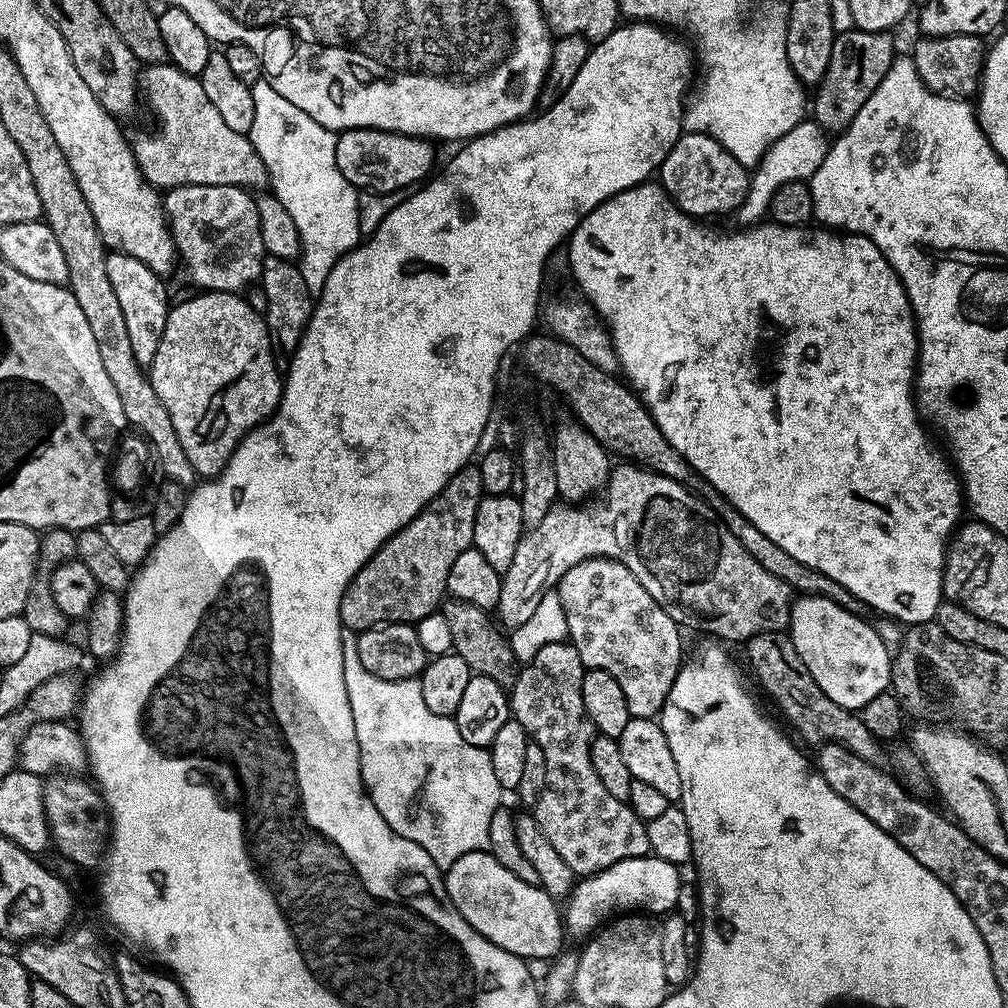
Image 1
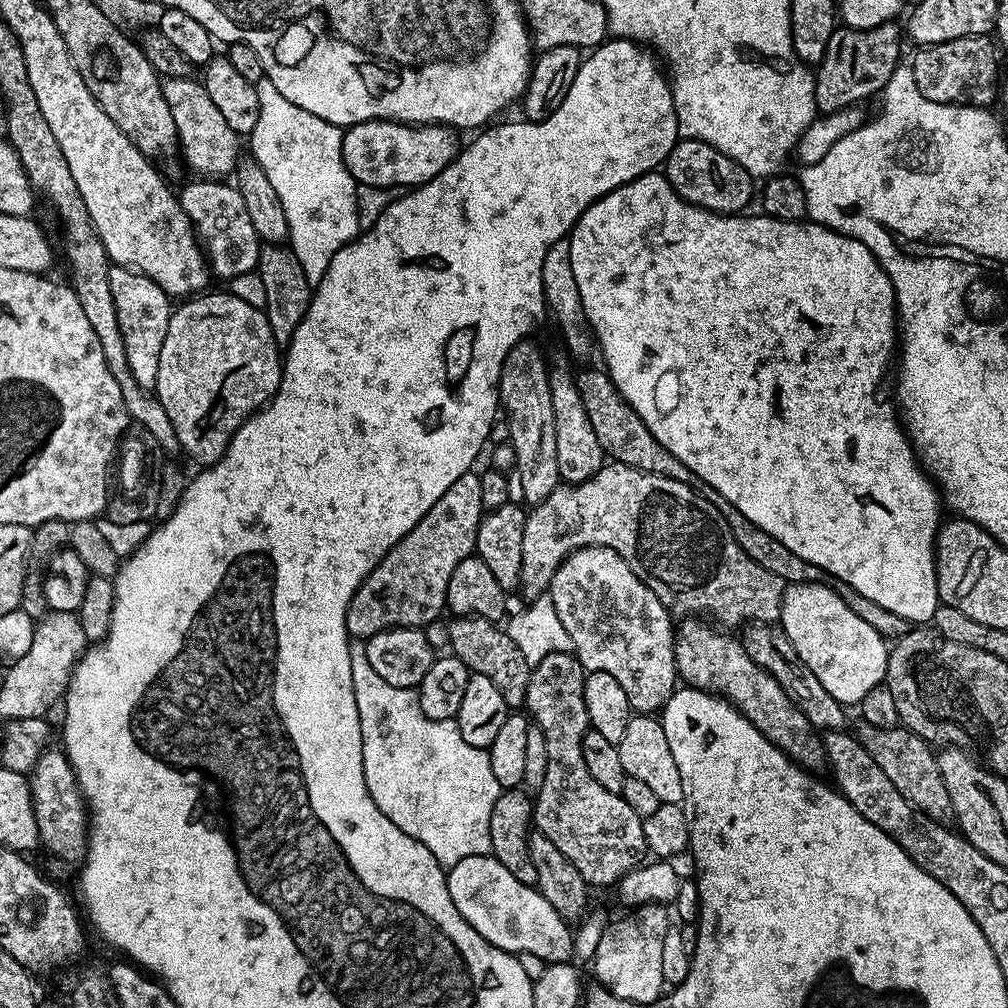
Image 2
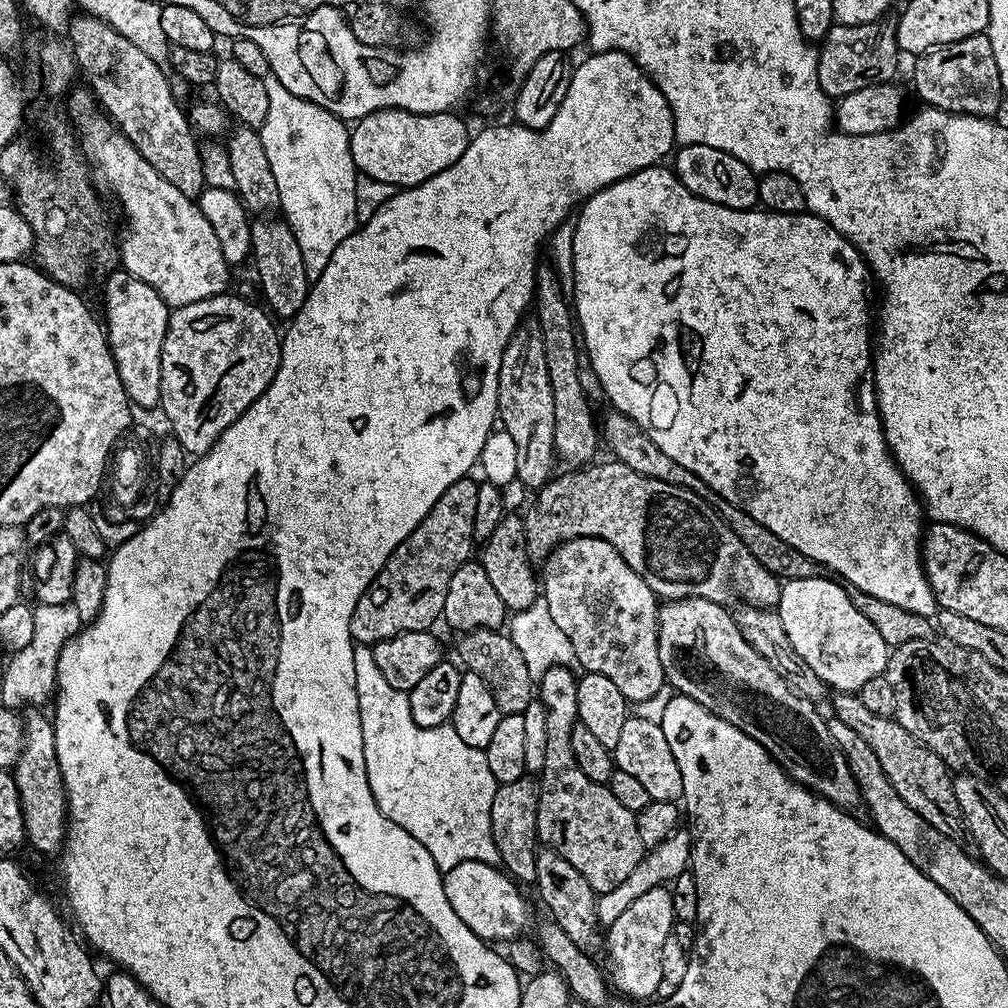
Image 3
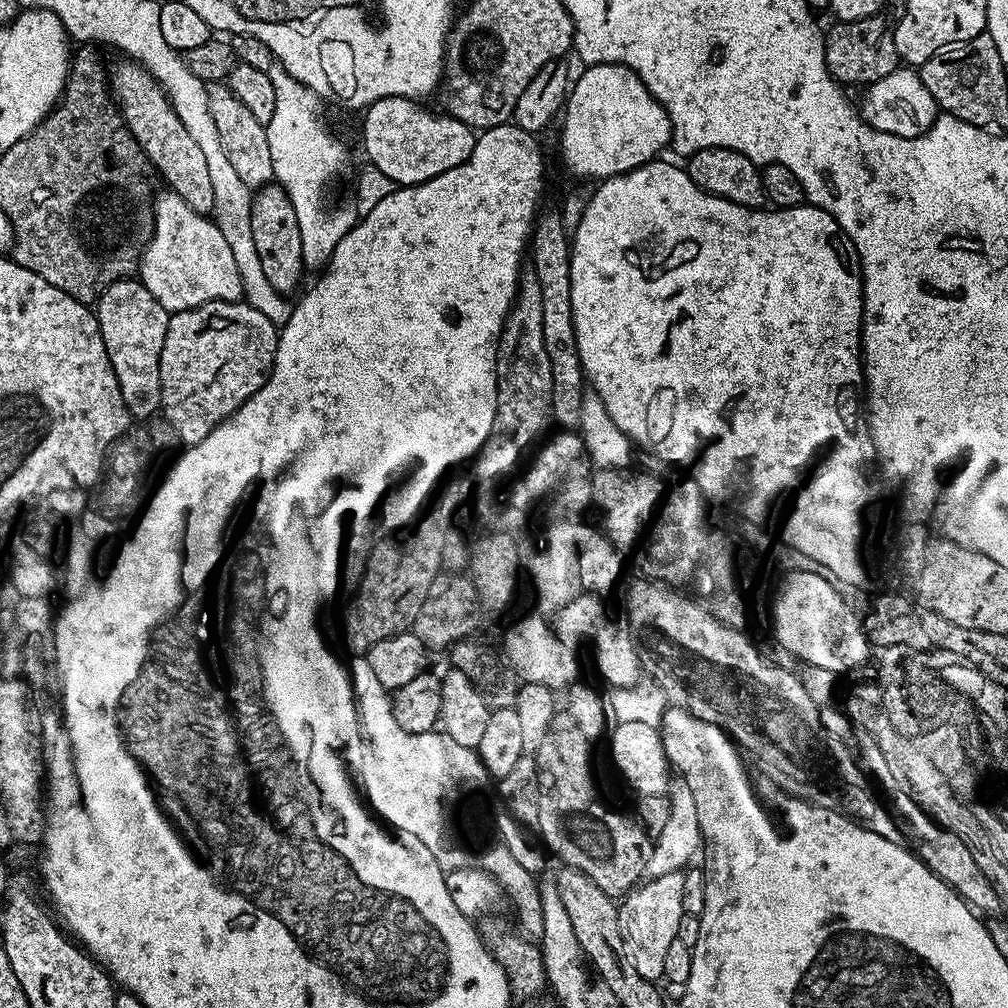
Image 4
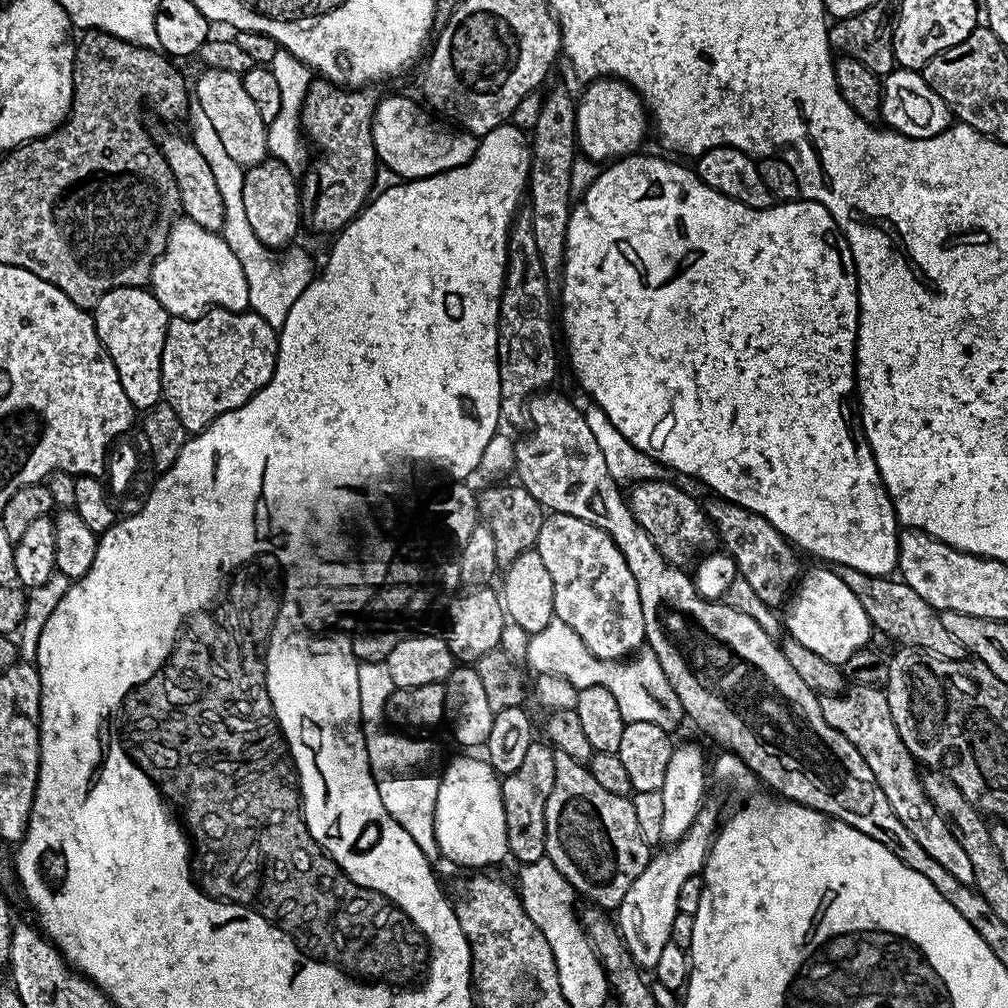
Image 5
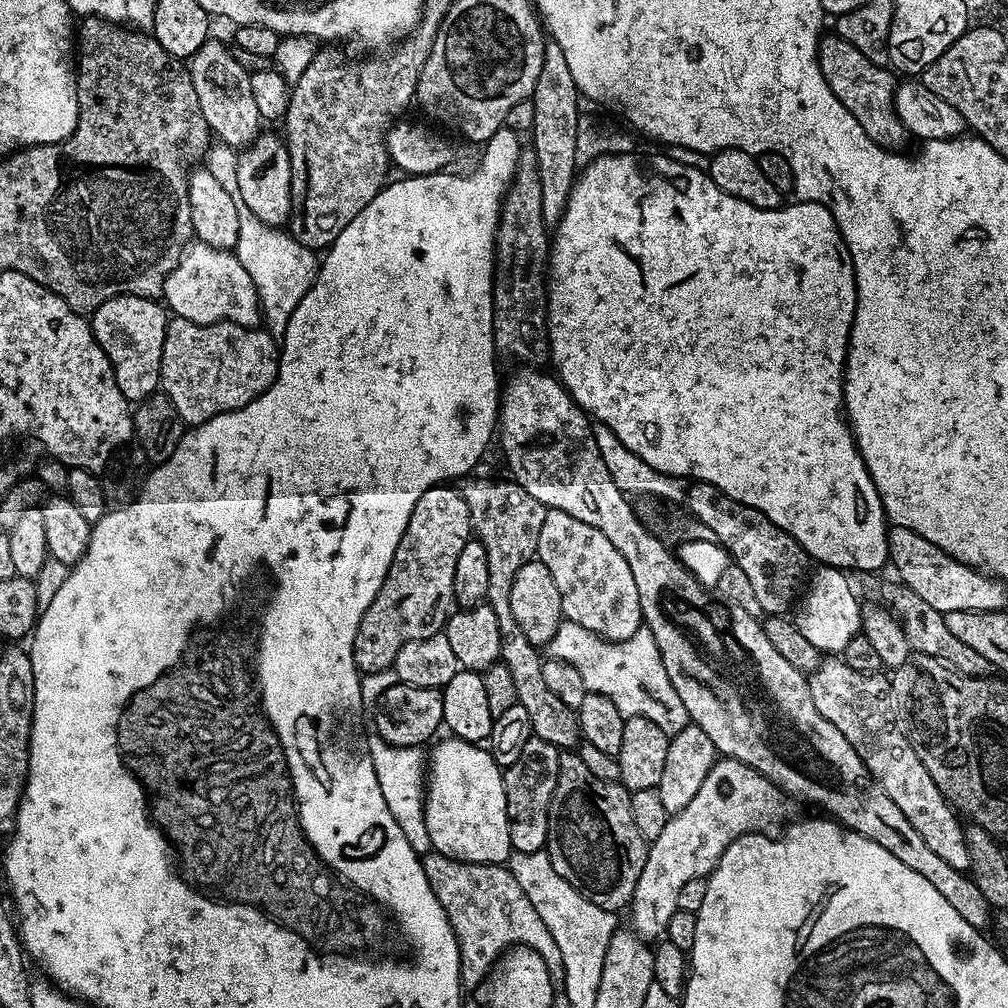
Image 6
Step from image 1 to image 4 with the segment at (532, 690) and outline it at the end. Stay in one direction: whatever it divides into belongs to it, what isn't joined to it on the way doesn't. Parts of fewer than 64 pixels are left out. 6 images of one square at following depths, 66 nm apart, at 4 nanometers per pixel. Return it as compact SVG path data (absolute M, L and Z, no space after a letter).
M556 762L552 768L552 785L547 785L540 798L540 833L544 839L544 847L561 861L563 867L581 872L600 891L611 898L623 897L630 892L645 875L647 858L652 850L653 841L640 829L639 823L631 815L611 808L600 797L594 781L583 768L575 768L563 762Z

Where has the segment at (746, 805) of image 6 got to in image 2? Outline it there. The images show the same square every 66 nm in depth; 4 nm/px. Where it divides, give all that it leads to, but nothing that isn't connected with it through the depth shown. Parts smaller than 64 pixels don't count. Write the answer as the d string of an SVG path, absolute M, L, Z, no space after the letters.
M641 904L633 907L629 916L609 923L597 952L590 963L596 975L595 983L618 998L650 1006L659 1000L666 985L662 978L662 942L670 927L670 912L663 904Z

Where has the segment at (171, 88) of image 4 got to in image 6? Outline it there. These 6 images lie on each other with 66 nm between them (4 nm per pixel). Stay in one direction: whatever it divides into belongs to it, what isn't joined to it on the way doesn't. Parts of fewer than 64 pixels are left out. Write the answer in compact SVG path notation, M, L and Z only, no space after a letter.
M221 142L213 143L208 149L206 167L210 174L214 174L215 180L219 181L219 185L227 194L230 194L231 201L238 210L239 229L234 255L238 262L242 262L246 274L250 274L250 282L254 282L267 331L271 332L273 337L280 338L283 337L294 310L316 280L318 256L313 249L302 246L302 242L298 242L287 231L271 228L264 222L258 222L258 218L254 218L254 213L246 207L246 202L242 202L242 193L238 190L237 155L237 149Z

